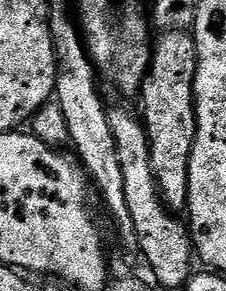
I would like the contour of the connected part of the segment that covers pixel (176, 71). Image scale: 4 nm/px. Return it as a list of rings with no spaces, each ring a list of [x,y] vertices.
[[[168,31],[159,34],[152,43],[150,67],[146,70],[146,80],[143,81],[140,92],[140,118],[150,142],[152,173],[156,177],[156,185],[162,199],[175,213],[187,210],[190,154],[198,128],[194,108],[197,60],[194,37],[190,31]]]

